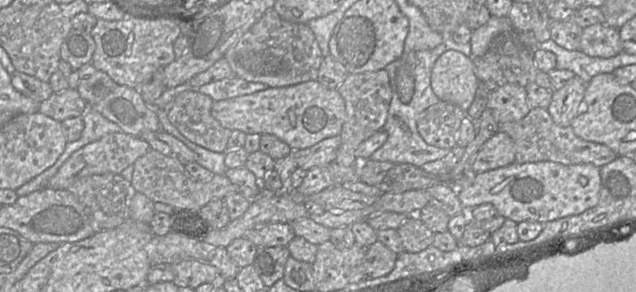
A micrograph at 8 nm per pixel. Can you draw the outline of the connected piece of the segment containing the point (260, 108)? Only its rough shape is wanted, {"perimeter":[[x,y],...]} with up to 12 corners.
{"perimeter":[[317,80],[214,101],[231,131],[292,151],[339,135],[337,89]]}

